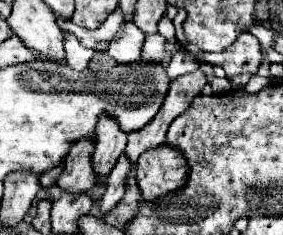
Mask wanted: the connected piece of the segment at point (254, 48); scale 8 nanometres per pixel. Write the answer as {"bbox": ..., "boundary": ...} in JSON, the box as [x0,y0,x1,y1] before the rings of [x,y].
{"bbox":[213,31,263,79],"boundary":[[[243,31],[227,51],[213,55],[213,65],[221,65],[229,75],[229,79],[241,73],[251,73],[251,75],[257,73],[261,61],[263,61],[261,45],[247,31]]]}

